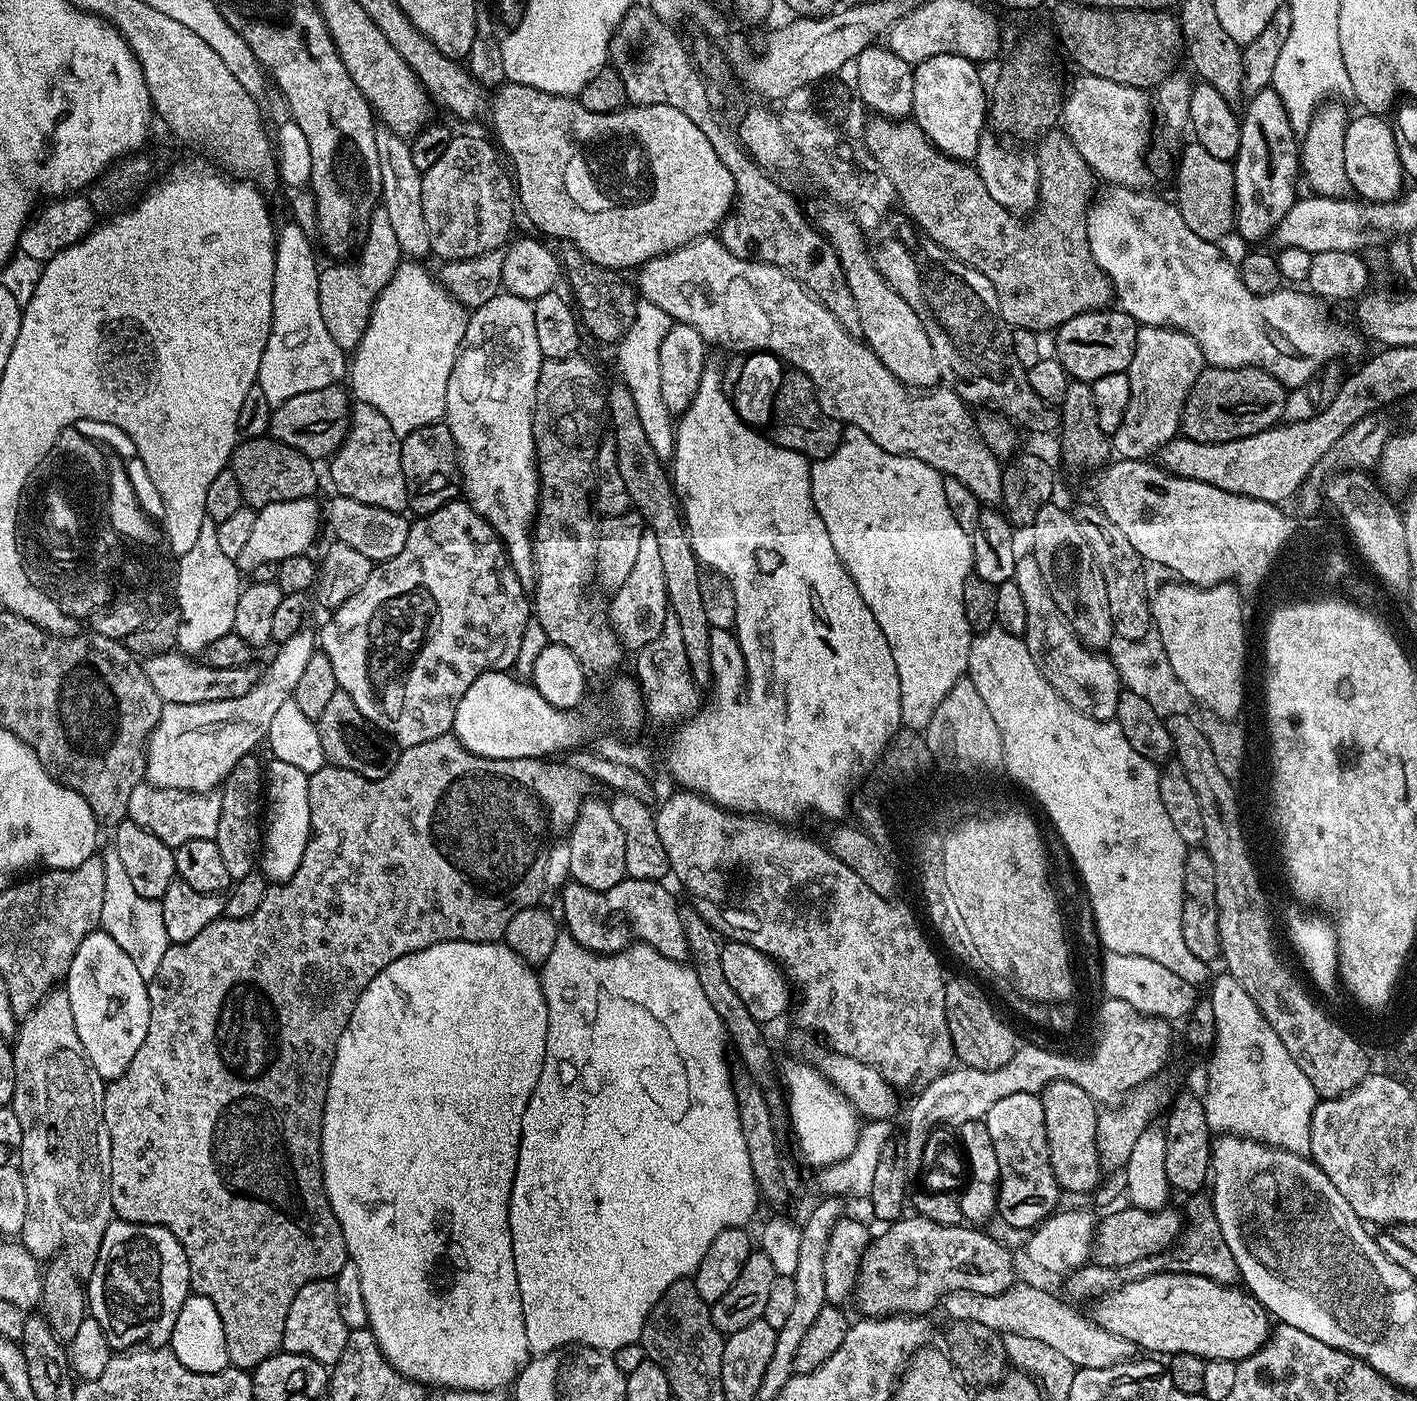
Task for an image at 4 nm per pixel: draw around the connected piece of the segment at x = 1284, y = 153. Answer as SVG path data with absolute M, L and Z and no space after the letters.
M1269 86L1260 92L1251 95L1252 100L1248 104L1248 109L1242 112L1240 121L1240 133L1242 142L1234 161L1234 171L1236 174L1236 222L1235 231L1240 231L1240 236L1244 240L1264 240L1273 235L1276 227L1282 218L1286 218L1286 210L1296 203L1298 193L1296 193L1296 179L1302 176L1300 147L1301 141L1298 133L1292 128L1290 118L1286 114L1286 106L1275 88Z

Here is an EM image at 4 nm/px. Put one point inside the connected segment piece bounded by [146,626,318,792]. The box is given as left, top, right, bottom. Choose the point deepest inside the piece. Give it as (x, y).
(194, 747)

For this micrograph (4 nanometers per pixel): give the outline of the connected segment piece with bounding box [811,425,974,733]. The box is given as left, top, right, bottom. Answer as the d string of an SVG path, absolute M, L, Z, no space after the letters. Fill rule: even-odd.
M849 425L841 433L841 441L825 460L815 461L812 470L812 501L816 512L822 518L822 526L826 526L826 534L830 534L830 542L834 545L834 554L846 566L850 578L854 578L854 586L858 586L858 594L862 594L862 602L870 606L878 626L882 626L882 634L886 634L886 642L890 642L890 654L894 654L894 666L898 666L898 690L900 691L900 723L905 729L912 729L923 733L934 718L934 710L942 706L946 694L968 671L968 655L972 645L973 630L966 622L966 610L962 608L962 586L972 571L972 537L950 514L950 506L946 503L946 490L944 489L944 476L934 470L926 462L909 456L890 454L882 450L870 437L857 427Z

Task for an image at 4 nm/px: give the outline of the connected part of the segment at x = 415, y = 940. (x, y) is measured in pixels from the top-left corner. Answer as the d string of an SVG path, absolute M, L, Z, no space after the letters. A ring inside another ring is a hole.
M455 735L439 736L430 738L430 742L418 742L418 746L410 746L403 749L390 774L386 778L371 780L362 774L354 774L354 770L339 768L336 764L326 763L323 768L309 775L308 785L310 786L310 826L312 833L306 846L306 854L302 854L302 862L298 870L290 879L269 887L264 893L262 903L254 914L250 914L241 920L230 920L221 918L210 922L202 934L190 938L185 944L169 943L166 954L162 954L162 963L158 965L158 974L148 981L148 997L150 998L150 1026L146 1030L146 1039L142 1046L138 1046L138 1054L130 1061L130 1066L116 1080L107 1081L104 1089L104 1121L106 1130L110 1134L110 1150L112 1151L112 1165L110 1166L110 1202L113 1213L119 1219L135 1224L160 1224L168 1228L178 1238L178 1242L186 1250L186 1258L190 1266L191 1291L197 1296L210 1298L218 1310L218 1318L222 1318L222 1330L226 1330L226 1346L228 1347L228 1363L233 1368L241 1370L254 1370L266 1358L270 1358L275 1352L281 1351L284 1346L284 1331L286 1330L286 1314L290 1314L290 1305L294 1302L294 1294L306 1286L311 1280L330 1280L342 1270L342 1266L349 1264L348 1247L346 1238L342 1234L342 1226L338 1226L338 1218L334 1218L334 1210L330 1206L330 1198L326 1194L324 1185L324 1167L320 1157L320 1139L322 1138L322 1126L324 1125L324 1103L326 1102L326 1090L330 1082L330 1070L336 1057L338 1038L342 1038L342 1030L346 1030L346 1022L350 1022L350 1014L354 1014L354 1006L358 1006L358 998L362 998L362 990L374 982L378 973L390 966L398 958L406 954L414 954L418 950L428 948L431 944L441 944L451 940L465 940L475 944L491 944L504 939L504 931L516 914L524 907L539 905L541 903L540 892L545 891L544 871L546 870L546 858L550 847L550 840L544 838L544 820L540 820L540 808L536 808L536 796L532 796L532 776L540 780L540 765L543 763L540 758L518 758L517 760L491 760L485 756L479 756L473 752L467 752L462 747Z

